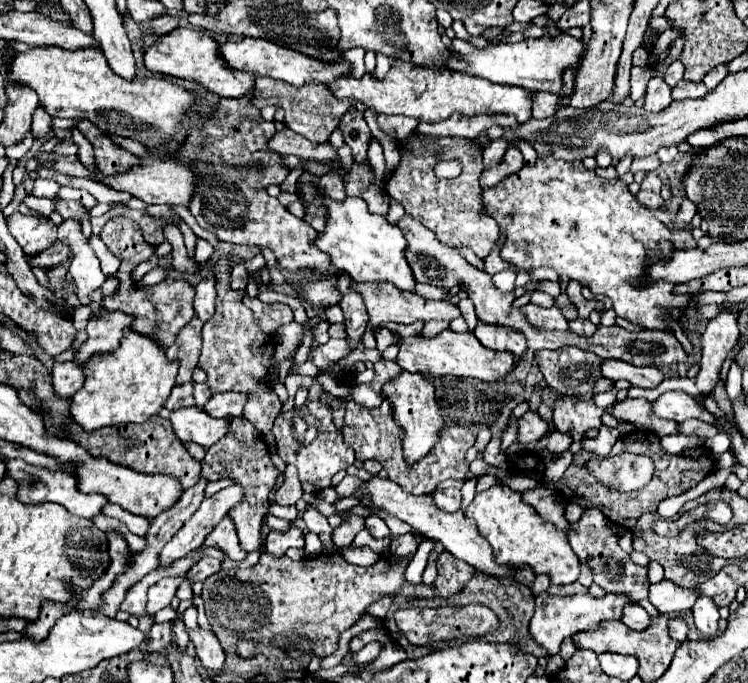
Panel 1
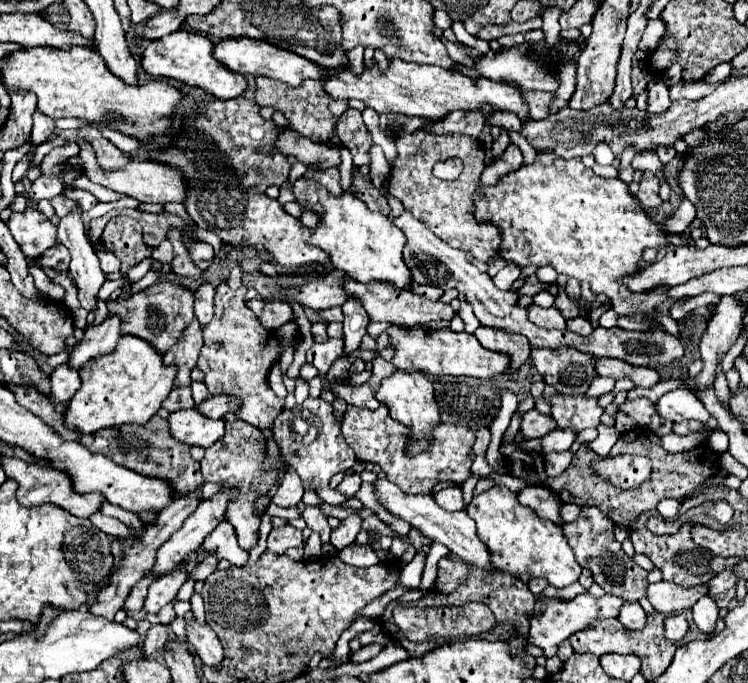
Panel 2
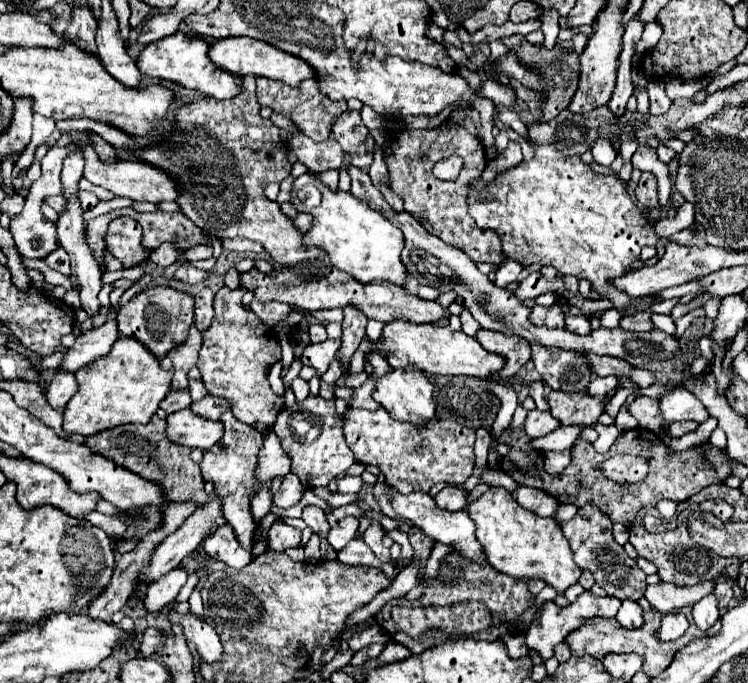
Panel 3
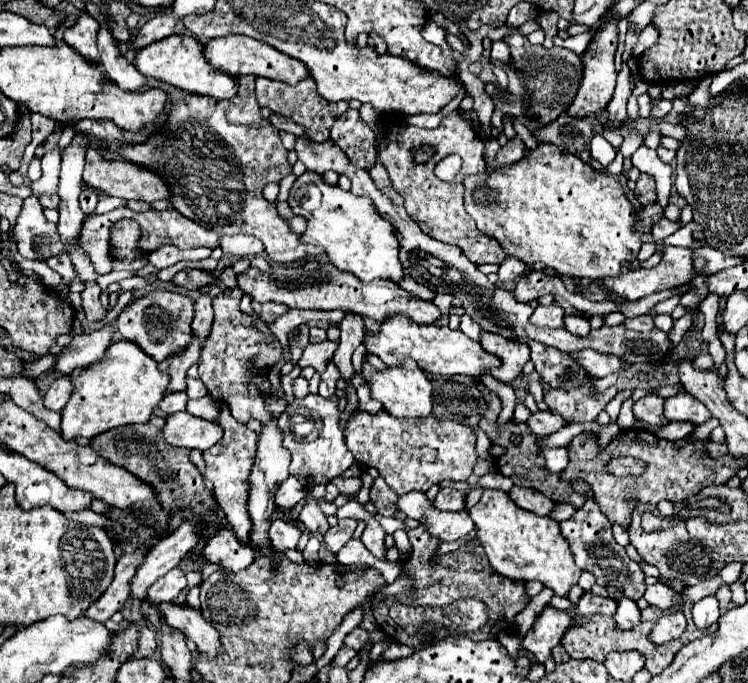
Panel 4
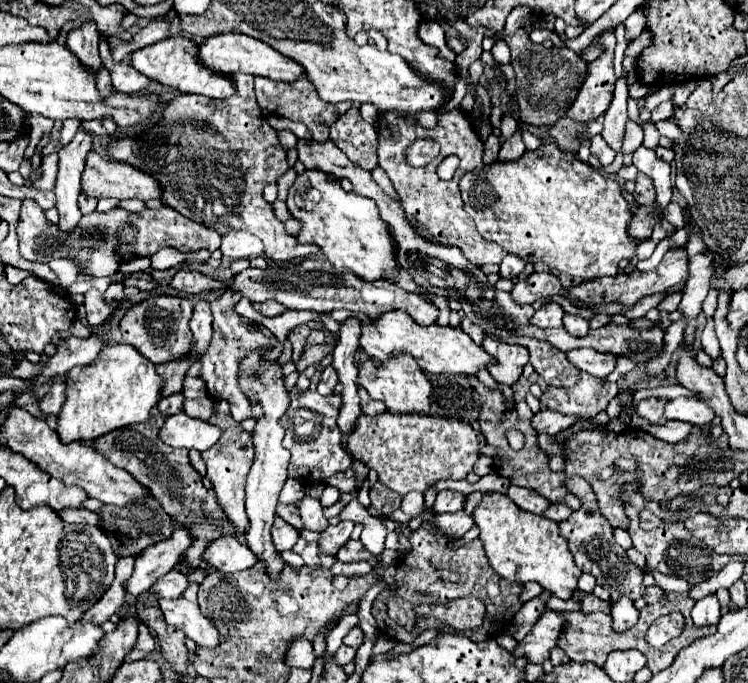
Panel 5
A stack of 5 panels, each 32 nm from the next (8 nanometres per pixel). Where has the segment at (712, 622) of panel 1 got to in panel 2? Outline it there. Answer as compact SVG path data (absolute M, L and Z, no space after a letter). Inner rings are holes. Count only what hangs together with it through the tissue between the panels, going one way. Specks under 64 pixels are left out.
M702 596L692 606L692 612L694 612L694 622L696 622L698 630L712 636L712 632L716 628L716 620L718 620L718 606L712 600L712 596Z

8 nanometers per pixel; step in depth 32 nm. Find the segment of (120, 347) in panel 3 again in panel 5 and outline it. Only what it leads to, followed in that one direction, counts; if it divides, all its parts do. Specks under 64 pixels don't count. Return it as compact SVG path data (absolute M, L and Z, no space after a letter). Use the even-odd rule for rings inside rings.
M114 344L100 352L100 358L88 366L76 366L68 374L64 408L58 414L58 436L64 442L94 440L110 430L138 424L150 418L150 410L162 398L164 376L156 372L146 356L140 356L130 344Z

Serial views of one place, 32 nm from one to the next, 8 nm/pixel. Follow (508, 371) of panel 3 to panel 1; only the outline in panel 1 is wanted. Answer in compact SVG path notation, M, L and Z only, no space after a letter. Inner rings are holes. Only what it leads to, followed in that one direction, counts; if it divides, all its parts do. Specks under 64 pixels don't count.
M478 324L474 328L474 336L492 350L508 350L516 356L516 362L522 358L526 350L526 340L522 332L516 332L514 328L500 328L492 324Z

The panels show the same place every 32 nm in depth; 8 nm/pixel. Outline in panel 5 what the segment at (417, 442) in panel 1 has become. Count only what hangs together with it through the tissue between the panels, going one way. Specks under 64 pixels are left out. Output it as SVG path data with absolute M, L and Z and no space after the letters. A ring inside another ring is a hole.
M402 354L396 360L382 364L380 368L374 366L368 358L362 358L358 380L360 380L360 386L364 386L368 390L370 398L384 402L388 412L392 412L392 414L414 416L414 414L428 414L430 412L432 384L428 382L426 374L420 370L420 366L416 364L416 360L410 354Z

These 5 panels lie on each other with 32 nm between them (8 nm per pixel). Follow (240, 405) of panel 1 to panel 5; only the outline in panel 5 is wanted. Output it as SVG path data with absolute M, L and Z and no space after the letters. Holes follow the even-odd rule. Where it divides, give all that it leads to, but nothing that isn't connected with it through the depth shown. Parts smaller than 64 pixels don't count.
M210 396L196 398L196 400L186 400L184 402L184 412L192 418L208 420L208 418L212 418L212 412L214 412L214 400Z

